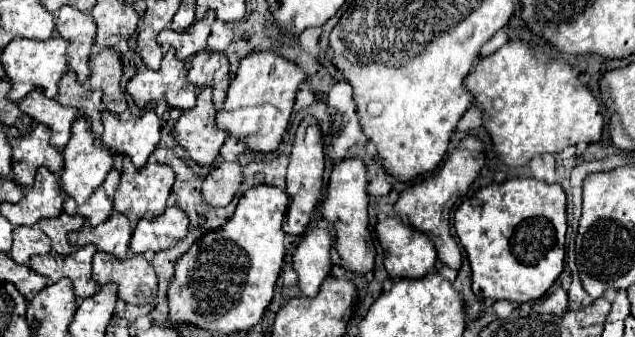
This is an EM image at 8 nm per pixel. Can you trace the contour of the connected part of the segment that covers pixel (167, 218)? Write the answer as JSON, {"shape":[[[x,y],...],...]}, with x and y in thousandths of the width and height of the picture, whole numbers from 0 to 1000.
{"shape":[[[276,605],[266,611],[257,635],[238,647],[238,653],[219,653],[209,706],[206,706],[206,748],[228,754],[231,742],[250,748],[276,730],[294,700],[298,647],[288,635],[288,623]]]}

